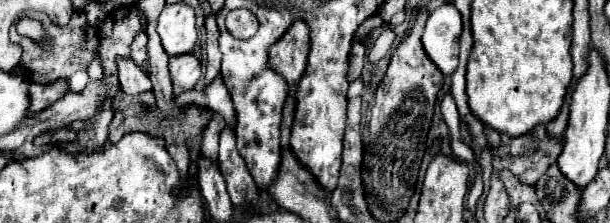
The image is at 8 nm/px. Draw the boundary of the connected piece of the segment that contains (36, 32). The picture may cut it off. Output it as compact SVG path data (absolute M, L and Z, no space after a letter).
M21 17L21 19L19 19L19 23L17 23L17 31L19 31L21 35L25 35L25 37L35 39L35 41L43 41L43 39L47 37L45 31L41 29L41 21L37 21L37 19L29 19L29 17Z

